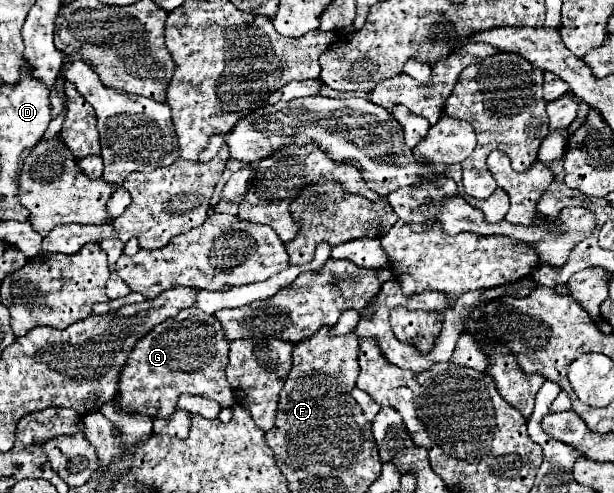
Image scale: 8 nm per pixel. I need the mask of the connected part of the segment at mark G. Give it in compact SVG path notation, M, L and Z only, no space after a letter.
M197 307L183 309L177 317L165 319L153 331L149 331L129 353L127 365L123 367L123 373L119 375L119 393L113 401L113 405L121 407L123 411L139 411L147 413L151 417L169 417L175 407L181 393L193 393L203 395L209 399L215 399L221 407L233 407L233 393L225 379L225 367L227 367L227 353L229 353L229 341L225 337L223 327L219 325L219 319L215 315L207 315Z

